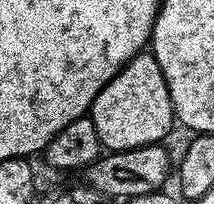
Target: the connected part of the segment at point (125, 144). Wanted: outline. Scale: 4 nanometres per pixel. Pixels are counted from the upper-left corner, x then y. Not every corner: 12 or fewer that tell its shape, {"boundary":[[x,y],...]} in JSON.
{"boundary":[[151,52],[98,92],[105,151],[163,143],[170,88]]}

